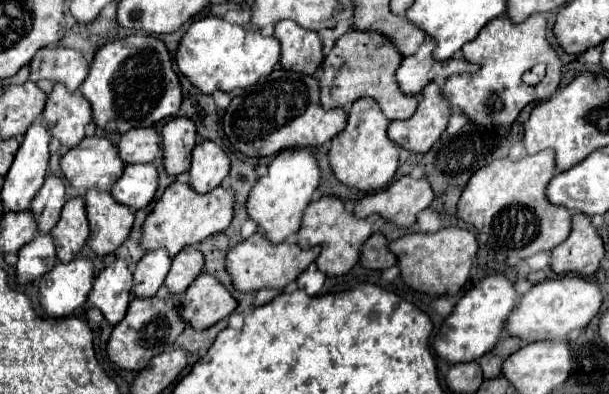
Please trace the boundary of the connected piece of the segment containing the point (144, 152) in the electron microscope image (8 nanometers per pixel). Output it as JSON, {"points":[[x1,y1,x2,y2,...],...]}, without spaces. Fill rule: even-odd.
{"points":[[130,129,118,143,124,163,154,163,162,159,162,141,154,129]]}

